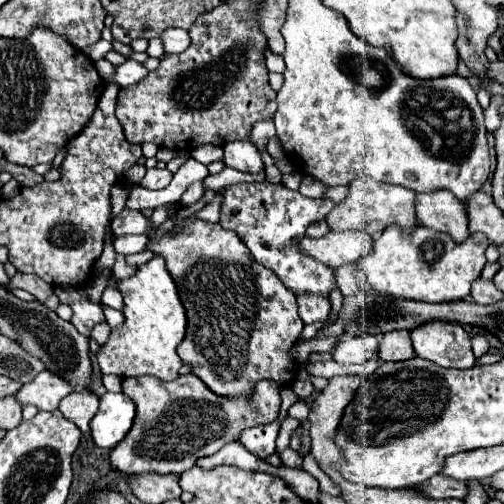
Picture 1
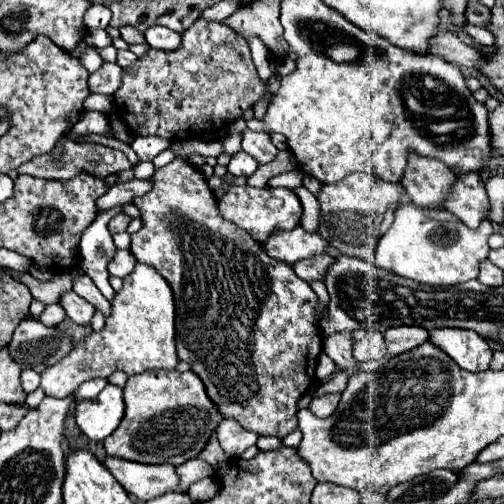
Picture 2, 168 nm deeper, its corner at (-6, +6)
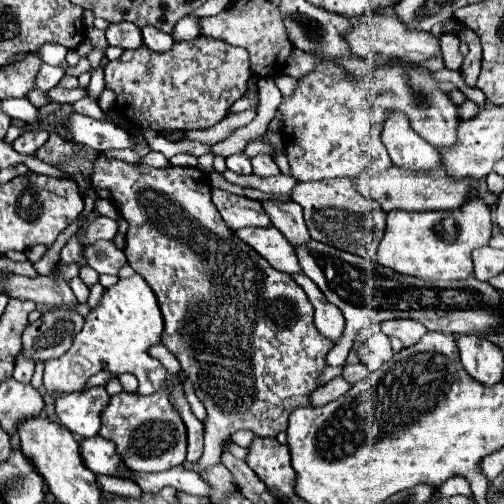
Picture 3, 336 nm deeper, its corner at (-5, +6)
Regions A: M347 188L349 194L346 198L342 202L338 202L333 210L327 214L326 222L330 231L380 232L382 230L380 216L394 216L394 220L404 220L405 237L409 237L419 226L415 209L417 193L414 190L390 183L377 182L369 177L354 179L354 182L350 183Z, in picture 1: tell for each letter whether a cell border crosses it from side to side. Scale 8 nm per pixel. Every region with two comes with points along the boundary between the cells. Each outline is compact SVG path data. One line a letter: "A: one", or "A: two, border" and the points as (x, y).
A: one

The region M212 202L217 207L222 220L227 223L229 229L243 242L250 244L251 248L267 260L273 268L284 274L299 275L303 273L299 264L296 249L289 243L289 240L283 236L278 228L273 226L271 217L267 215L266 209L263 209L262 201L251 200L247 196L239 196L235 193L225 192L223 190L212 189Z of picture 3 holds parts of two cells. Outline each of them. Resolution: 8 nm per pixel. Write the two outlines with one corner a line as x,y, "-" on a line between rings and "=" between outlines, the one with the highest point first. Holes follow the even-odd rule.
212,189
211,197
219,215
232,232
238,232
246,227
269,228
273,226
271,217
267,215
266,209
263,209
260,200
251,200
247,196
239,196
220,189
=
275,226
269,228
246,227
234,232
243,242
267,260
273,268
284,274
299,275
303,273
296,249
289,243

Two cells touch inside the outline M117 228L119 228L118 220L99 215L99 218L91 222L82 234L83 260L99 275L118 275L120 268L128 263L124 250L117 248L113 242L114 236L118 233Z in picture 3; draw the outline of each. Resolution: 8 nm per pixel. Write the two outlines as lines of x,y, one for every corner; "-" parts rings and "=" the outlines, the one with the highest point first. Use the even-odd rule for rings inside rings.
99,215
99,218
96,218
84,229
82,243
88,245
101,239
113,241
114,236
118,233
117,228
119,228
118,220
=
107,239
84,245
83,260
99,275
118,275
120,268
128,263
124,250

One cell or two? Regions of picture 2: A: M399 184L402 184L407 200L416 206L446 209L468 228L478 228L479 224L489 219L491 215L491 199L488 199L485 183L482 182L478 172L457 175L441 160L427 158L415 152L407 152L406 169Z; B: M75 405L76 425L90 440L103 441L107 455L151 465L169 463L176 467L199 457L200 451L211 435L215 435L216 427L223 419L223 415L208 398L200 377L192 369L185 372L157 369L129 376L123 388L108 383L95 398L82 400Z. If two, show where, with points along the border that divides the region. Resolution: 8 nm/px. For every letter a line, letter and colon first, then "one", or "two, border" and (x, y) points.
A: two, border (457, 175), (441, 203), (443, 207)
B: two, border (123, 388), (123, 416), (118, 426), (110, 435), (102, 440)

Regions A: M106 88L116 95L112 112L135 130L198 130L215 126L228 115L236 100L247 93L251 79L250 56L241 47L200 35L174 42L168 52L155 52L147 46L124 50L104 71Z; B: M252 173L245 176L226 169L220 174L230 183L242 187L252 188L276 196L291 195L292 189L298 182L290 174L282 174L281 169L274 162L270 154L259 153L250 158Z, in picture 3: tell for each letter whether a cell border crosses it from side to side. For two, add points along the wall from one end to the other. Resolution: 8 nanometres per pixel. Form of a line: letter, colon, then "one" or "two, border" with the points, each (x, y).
A: one
B: two, border (280, 172), (266, 176), (252, 173)

